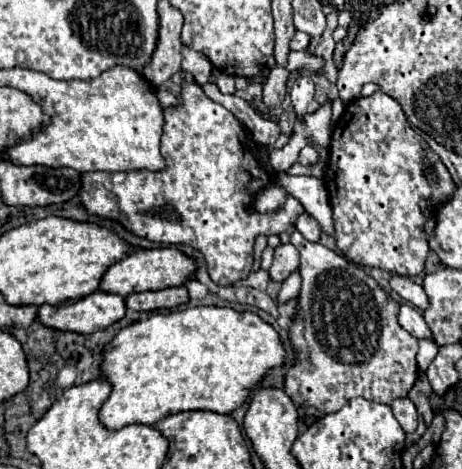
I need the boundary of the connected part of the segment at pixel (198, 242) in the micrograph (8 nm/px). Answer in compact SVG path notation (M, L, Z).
M186 82L182 86L182 104L178 104L176 108L168 108L164 110L164 134L162 134L162 156L166 160L166 170L160 170L160 172L150 172L150 170L136 170L136 172L88 172L88 174L82 174L82 190L80 190L80 202L84 204L84 208L90 212L90 214L98 214L100 218L112 218L112 220L118 220L120 224L124 224L130 232L138 234L138 236L144 236L148 240L154 240L154 242L166 242L166 244L188 244L192 248L198 248L204 256L206 256L206 264L208 264L208 274L210 278L220 284L220 286L232 286L234 282L238 280L244 280L248 274L250 274L250 268L252 268L252 250L254 250L254 238L258 234L264 234L264 236L270 236L270 234L282 234L286 232L298 218L298 214L304 212L302 204L288 196L284 208L280 208L278 212L274 214L260 214L260 212L250 212L252 208L252 202L254 202L254 194L258 190L262 190L264 186L268 186L268 182L272 180L272 176L258 164L258 160L254 158L254 154L250 152L248 148L250 140L248 140L248 134L244 130L244 126L234 118L234 114L230 114L224 106L220 106L218 102L212 102L204 92L202 88L196 84L196 82Z

